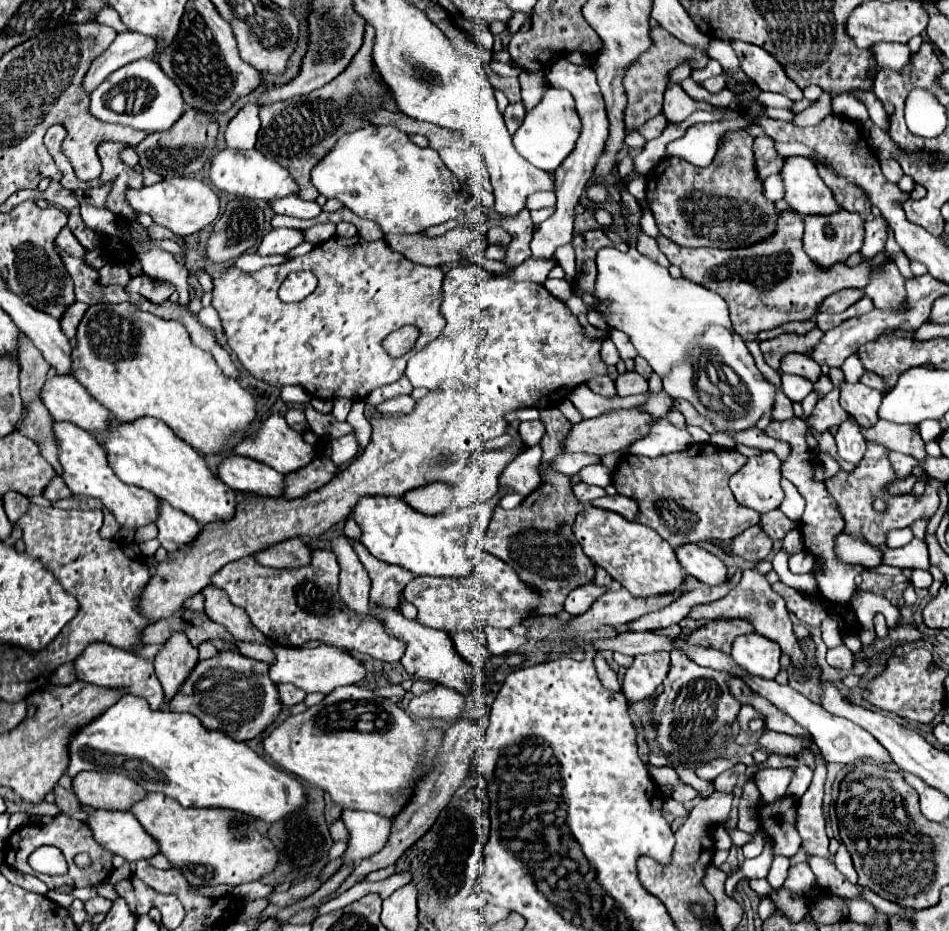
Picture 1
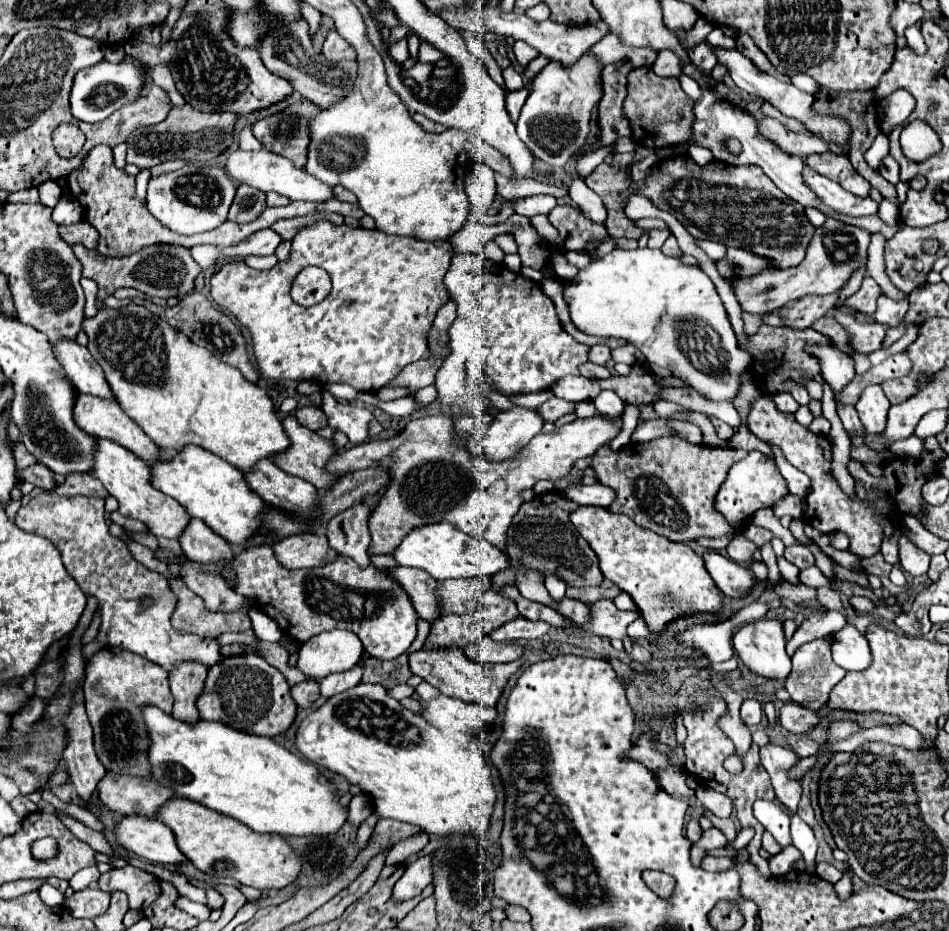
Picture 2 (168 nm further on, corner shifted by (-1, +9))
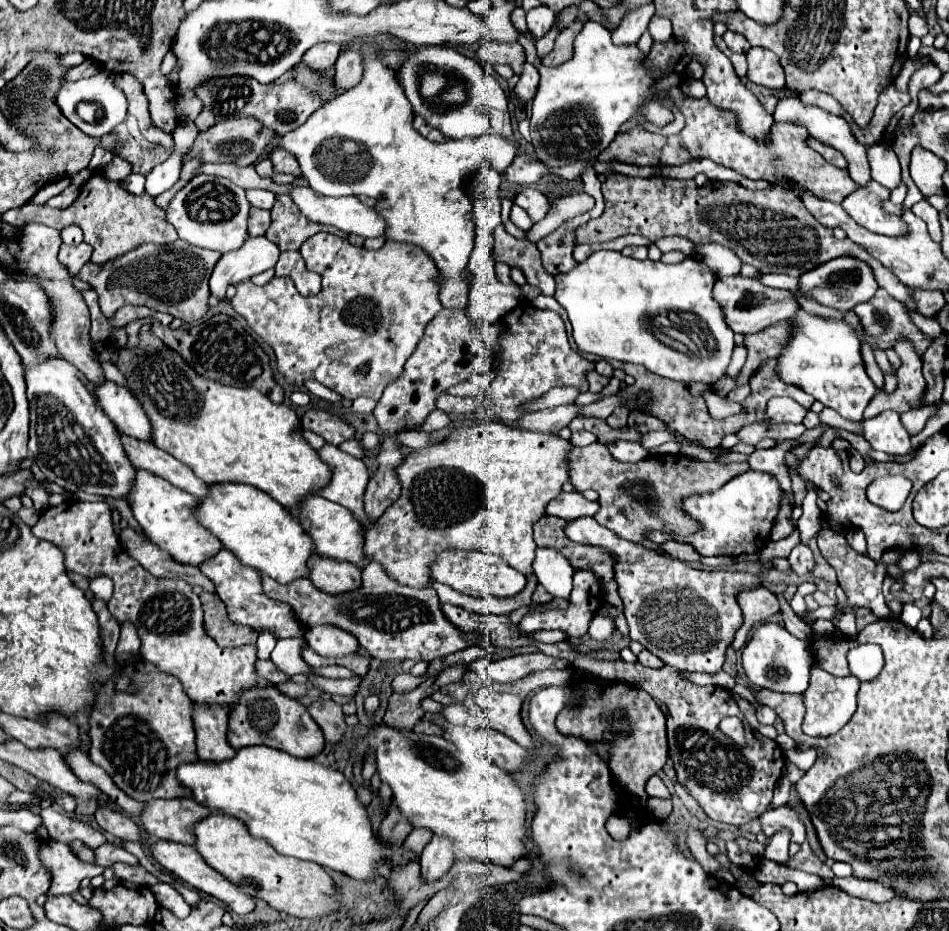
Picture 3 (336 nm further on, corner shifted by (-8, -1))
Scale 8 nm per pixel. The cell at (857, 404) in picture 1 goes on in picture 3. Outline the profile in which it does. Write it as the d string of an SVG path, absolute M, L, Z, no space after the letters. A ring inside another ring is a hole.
M880 412L878 416L864 422L864 438L874 450L882 450L894 456L904 456L912 452L910 434L900 424L898 412Z

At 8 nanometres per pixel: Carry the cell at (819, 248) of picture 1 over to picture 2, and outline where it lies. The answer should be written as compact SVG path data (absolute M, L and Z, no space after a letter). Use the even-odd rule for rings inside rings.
M827 218L825 226L817 228L813 242L809 244L805 260L787 270L765 270L749 278L741 278L733 282L733 294L741 304L743 312L749 314L765 314L783 308L787 302L799 300L809 294L833 294L839 292L845 282L851 278L855 270L859 270L867 262L867 246L871 236L865 230L857 230L855 226L845 226L833 218Z

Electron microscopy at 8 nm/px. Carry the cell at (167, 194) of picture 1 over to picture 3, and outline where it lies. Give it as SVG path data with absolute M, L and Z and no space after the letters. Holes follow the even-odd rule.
M200 174L192 178L176 196L170 200L166 208L166 220L174 226L178 236L188 244L216 250L216 252L230 252L240 248L246 240L246 220L248 220L248 200L246 192L226 178L206 176Z

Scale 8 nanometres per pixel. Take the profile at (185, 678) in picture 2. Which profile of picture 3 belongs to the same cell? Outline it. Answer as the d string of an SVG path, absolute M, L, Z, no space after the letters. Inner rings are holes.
M194 704L192 710L198 756L202 760L228 760L234 748L226 740L228 712L220 704Z

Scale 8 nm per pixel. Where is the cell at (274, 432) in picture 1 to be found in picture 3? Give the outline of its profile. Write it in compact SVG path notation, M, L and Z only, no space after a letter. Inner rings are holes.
M324 444L318 450L318 456L326 460L332 476L330 482L318 490L318 494L330 502L336 502L344 508L348 508L356 520L368 524L368 518L364 514L364 490L368 484L368 470L362 460L342 452L334 444Z

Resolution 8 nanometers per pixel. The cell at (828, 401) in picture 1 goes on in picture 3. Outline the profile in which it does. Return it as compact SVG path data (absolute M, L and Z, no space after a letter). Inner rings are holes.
M900 336L894 344L896 354L900 354L900 368L898 368L898 386L894 392L886 392L878 388L876 396L870 400L868 408L864 410L864 418L874 418L882 410L896 410L898 414L922 406L920 396L924 394L926 382L922 376L922 362L916 354L914 342L906 336Z

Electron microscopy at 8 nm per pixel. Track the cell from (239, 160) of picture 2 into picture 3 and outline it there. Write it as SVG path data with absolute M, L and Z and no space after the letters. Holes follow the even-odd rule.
M292 186L292 190L288 192L290 198L294 200L294 204L300 208L300 212L312 220L312 222L320 222L320 224L330 224L336 226L348 234L358 234L362 238L372 238L372 236L382 236L384 234L384 220L378 216L378 212L366 204L362 204L356 196L324 196L320 192L314 192L310 186Z

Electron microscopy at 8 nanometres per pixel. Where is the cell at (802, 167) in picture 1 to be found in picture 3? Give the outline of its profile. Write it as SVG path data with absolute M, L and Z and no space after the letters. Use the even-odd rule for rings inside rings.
M870 180L864 188L858 188L848 196L848 200L840 202L844 212L852 216L860 226L868 228L870 232L884 234L884 236L902 236L908 232L906 224L880 208L880 200L886 200L890 190L876 180Z

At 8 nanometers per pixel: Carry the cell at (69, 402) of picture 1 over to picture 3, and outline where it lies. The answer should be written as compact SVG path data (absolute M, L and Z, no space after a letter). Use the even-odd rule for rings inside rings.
M120 434L120 440L122 440L124 452L134 468L148 470L148 472L168 480L176 488L182 488L182 490L194 494L196 498L204 498L208 494L206 484L202 480L198 480L186 464L178 462L168 452L156 448L154 442L136 440L134 436L126 436L126 434Z

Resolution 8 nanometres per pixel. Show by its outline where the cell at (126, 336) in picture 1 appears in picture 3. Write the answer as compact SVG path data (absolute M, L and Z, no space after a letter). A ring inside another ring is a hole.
M146 322L138 332L138 350L130 346L118 350L116 368L126 378L126 388L142 404L152 424L154 444L172 454L182 464L188 464L188 468L192 468L192 472L196 472L196 476L206 484L230 480L244 482L270 494L274 500L278 500L284 508L290 510L304 496L316 494L316 488L322 488L328 482L330 470L320 460L318 452L302 438L300 420L290 406L274 404L256 388L224 386L208 380L206 376L200 376L196 370L184 364L184 358L178 352L168 348L152 332L150 322Z

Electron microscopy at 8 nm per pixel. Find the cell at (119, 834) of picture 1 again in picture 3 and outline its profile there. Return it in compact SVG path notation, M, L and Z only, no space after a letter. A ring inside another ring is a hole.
M158 840L156 844L150 846L150 852L152 852L152 858L172 876L176 876L178 880L182 880L184 884L192 886L194 890L200 890L200 892L206 892L218 900L222 900L224 904L228 904L230 910L234 910L236 914L248 914L254 910L254 902L248 894L240 892L238 886L234 886L232 882L228 882L224 876L220 876L216 870L212 870L202 858L200 854L196 852L194 846L182 846L178 842L170 842L170 840Z

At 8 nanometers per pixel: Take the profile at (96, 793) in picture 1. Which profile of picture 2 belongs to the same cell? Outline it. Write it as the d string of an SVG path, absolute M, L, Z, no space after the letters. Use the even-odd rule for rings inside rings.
M105 774L97 786L101 802L121 816L157 818L157 810L175 798L175 792L149 778L129 778Z

